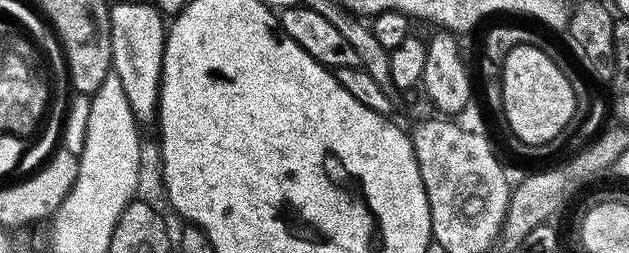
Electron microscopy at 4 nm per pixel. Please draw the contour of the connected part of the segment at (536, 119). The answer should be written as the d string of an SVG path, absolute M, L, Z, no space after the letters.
M519 45L508 49L504 57L504 74L498 82L503 101L502 115L508 120L510 133L535 147L554 140L578 113L577 90L572 89L567 75L544 51L539 45Z

